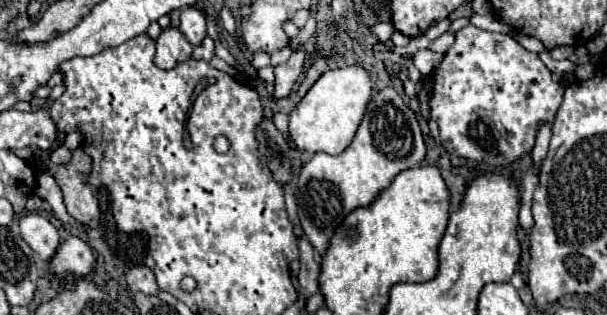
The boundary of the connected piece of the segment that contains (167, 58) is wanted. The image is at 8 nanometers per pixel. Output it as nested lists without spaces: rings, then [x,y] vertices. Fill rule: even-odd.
[[[166,28],[156,40],[154,64],[162,70],[170,70],[192,56],[192,44],[184,38],[178,28]]]

